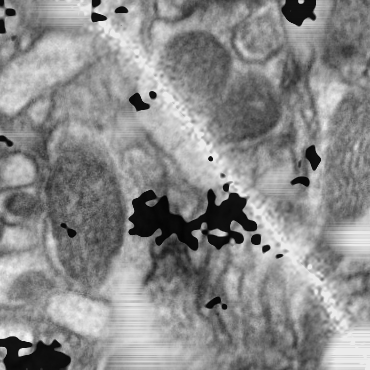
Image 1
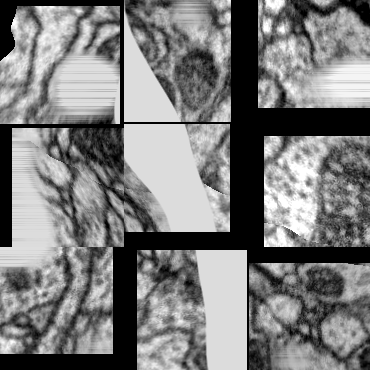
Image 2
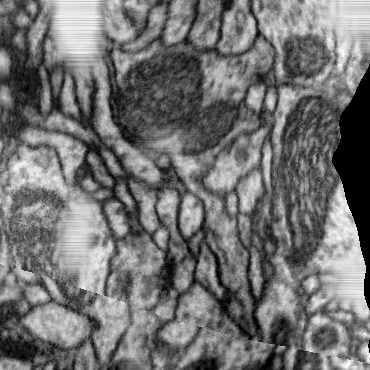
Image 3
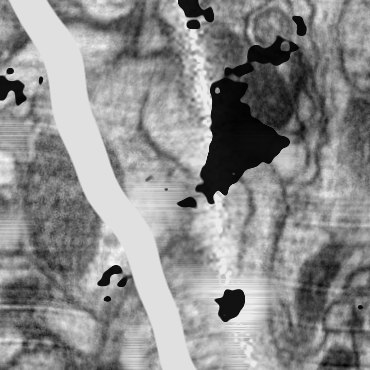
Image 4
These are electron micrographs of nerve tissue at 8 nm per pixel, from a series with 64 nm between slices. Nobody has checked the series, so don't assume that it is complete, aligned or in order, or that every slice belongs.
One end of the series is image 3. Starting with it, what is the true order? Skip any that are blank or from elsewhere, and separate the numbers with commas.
3, 1, 4, 2

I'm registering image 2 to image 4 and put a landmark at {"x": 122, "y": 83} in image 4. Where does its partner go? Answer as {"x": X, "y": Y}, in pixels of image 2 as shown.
{"x": 307, "y": 67}

